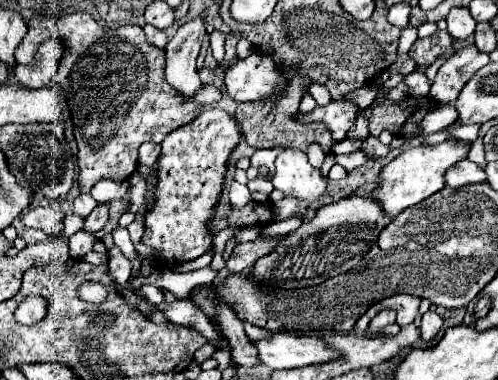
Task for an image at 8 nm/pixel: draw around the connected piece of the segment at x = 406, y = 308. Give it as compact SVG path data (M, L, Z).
M396 294L392 298L388 298L388 302L392 302L392 308L398 312L398 326L406 326L412 324L416 314L418 314L418 304L420 300L416 296L408 296L408 294Z

